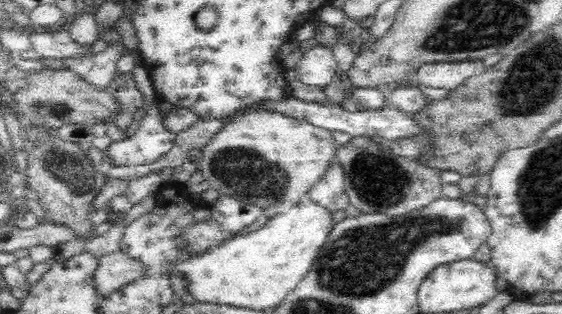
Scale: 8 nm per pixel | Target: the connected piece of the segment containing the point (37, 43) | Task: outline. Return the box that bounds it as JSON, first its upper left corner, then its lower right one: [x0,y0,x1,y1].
[29,28,107,59]

